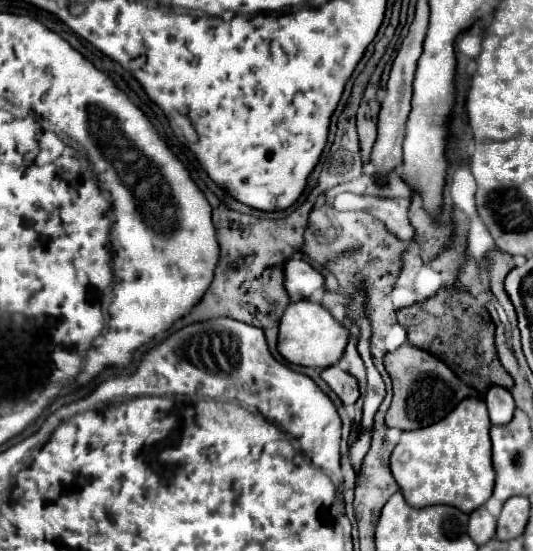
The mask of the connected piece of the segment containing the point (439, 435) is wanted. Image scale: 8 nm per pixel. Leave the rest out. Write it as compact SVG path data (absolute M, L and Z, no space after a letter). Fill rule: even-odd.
M469 396L461 400L451 414L431 428L403 432L395 446L389 466L401 494L413 508L449 504L465 514L485 504L493 494L493 464L491 464L491 420L483 400Z

